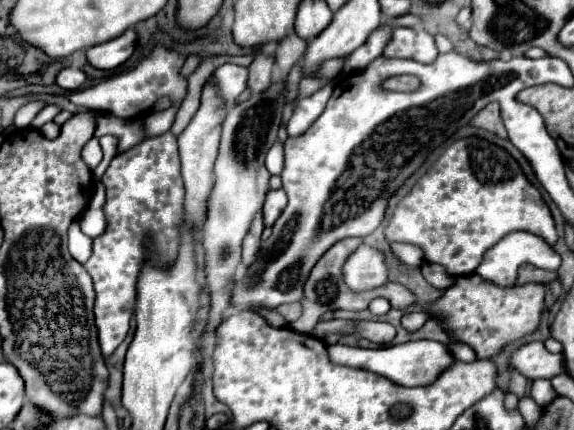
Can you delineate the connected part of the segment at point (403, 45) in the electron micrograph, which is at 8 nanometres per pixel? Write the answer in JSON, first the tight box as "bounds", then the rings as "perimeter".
{"bounds":[383,27,437,63],"perimeter":[[[397,27],[393,31],[393,37],[387,43],[383,55],[385,57],[413,59],[419,63],[433,63],[437,57],[437,47],[435,47],[433,35],[423,31],[423,29]]]}

